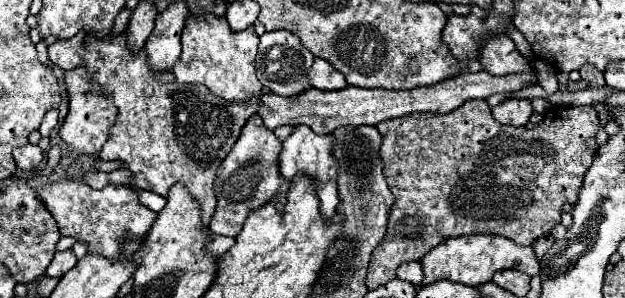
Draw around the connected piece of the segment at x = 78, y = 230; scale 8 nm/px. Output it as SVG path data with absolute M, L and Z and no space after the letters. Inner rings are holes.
M61 179L39 187L37 193L47 211L55 217L61 237L75 237L87 245L89 253L97 253L107 259L121 257L123 241L143 239L157 219L157 213L141 205L139 193L129 185L107 185L105 189L97 191L73 179Z

